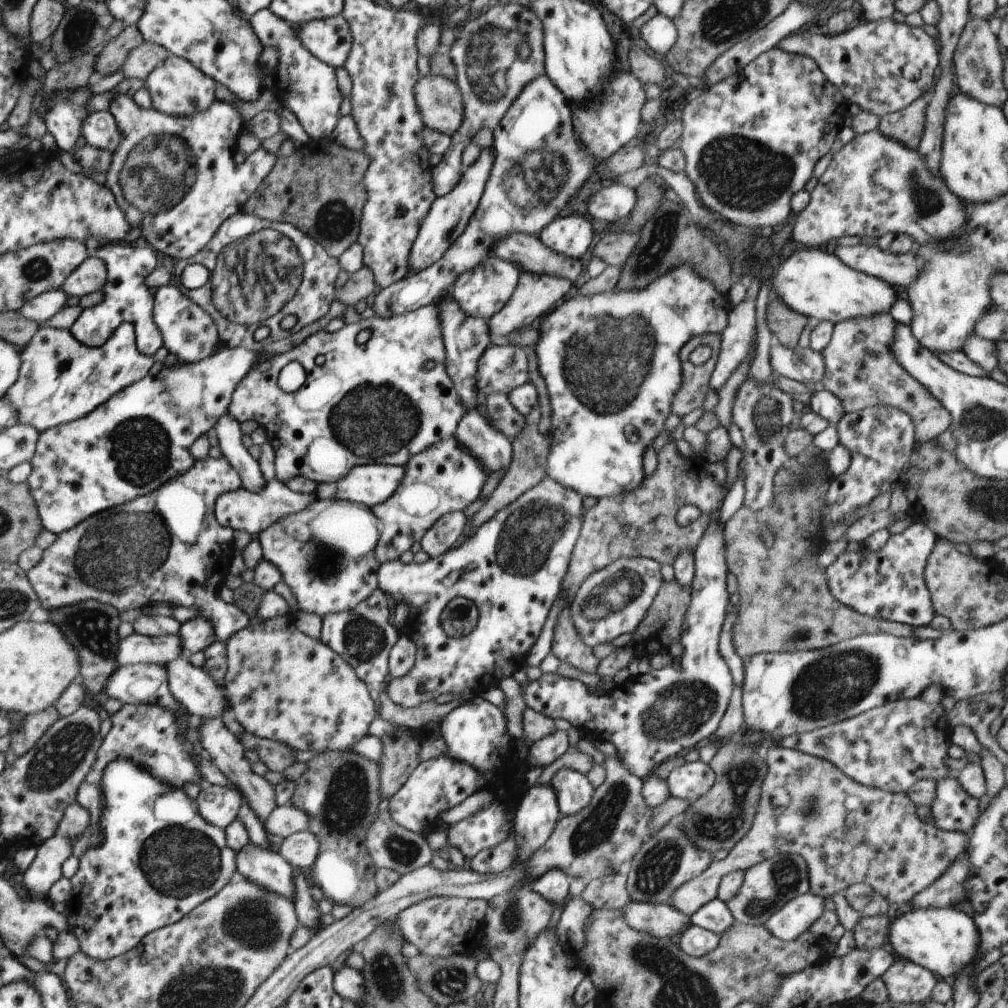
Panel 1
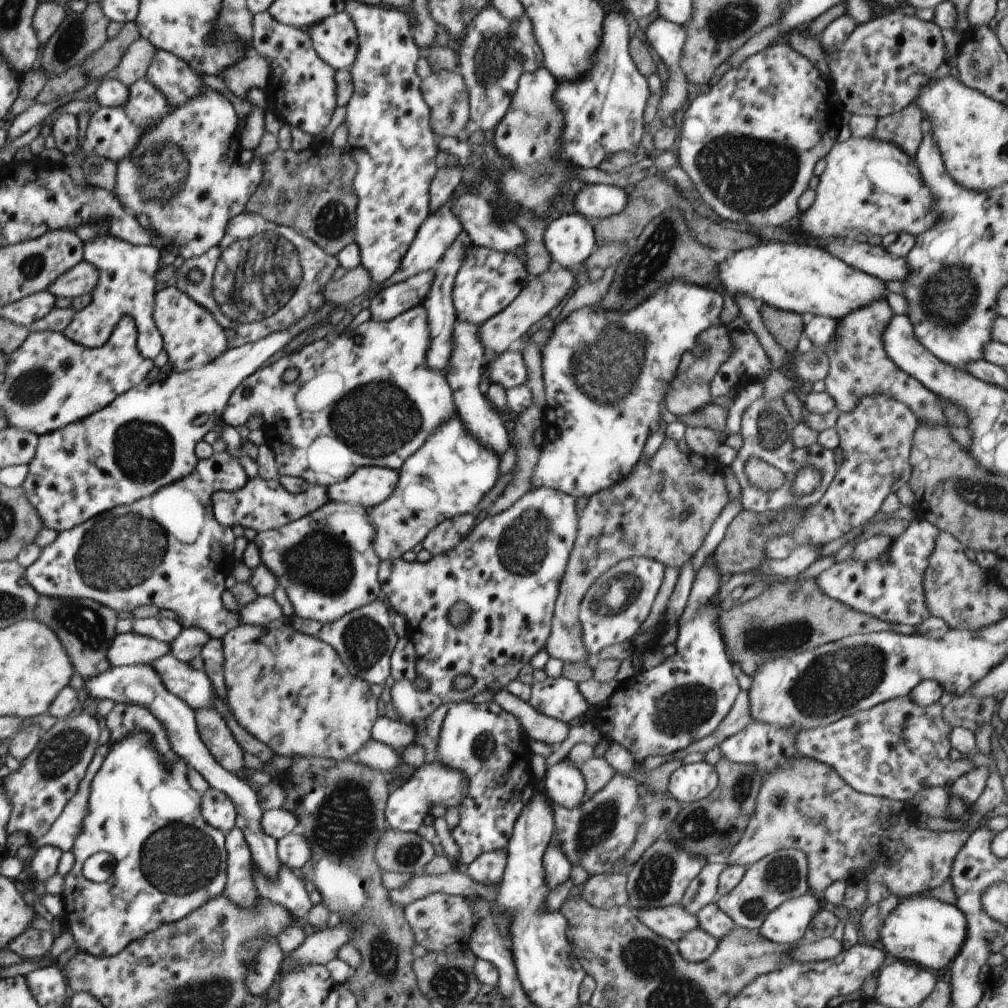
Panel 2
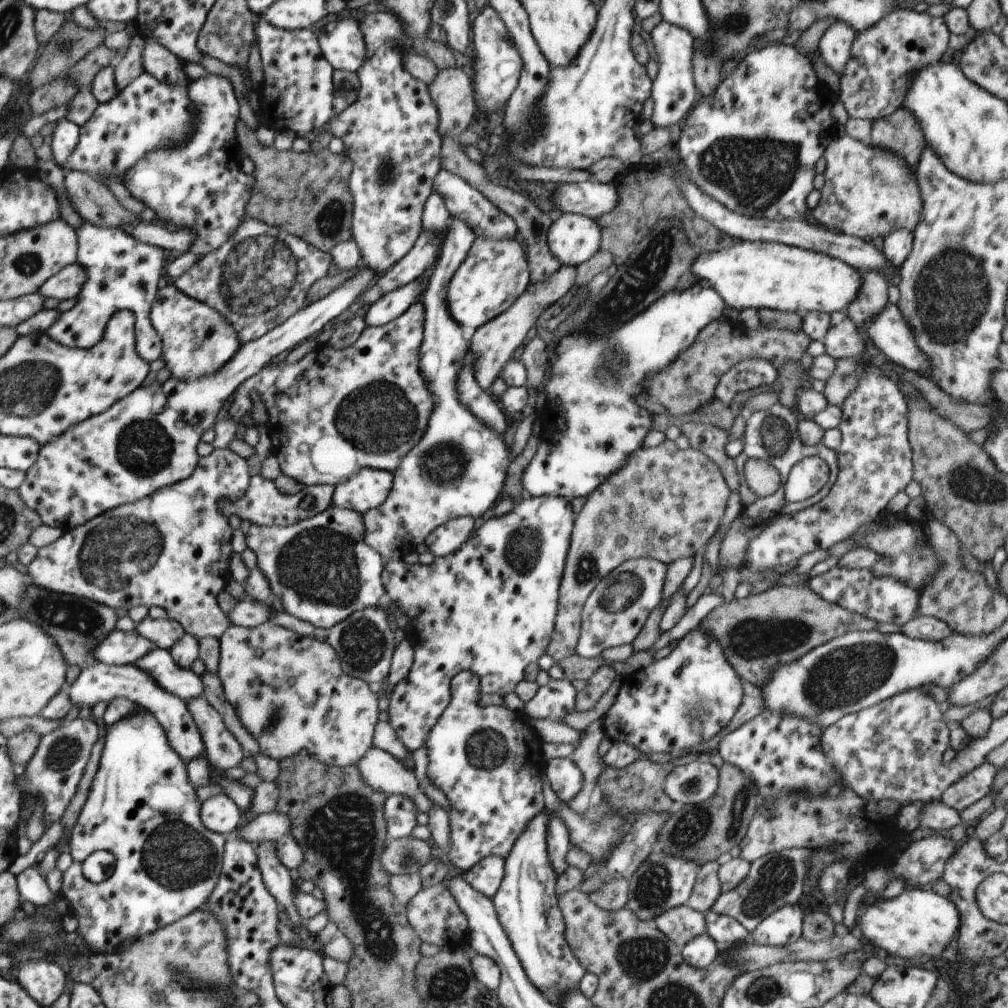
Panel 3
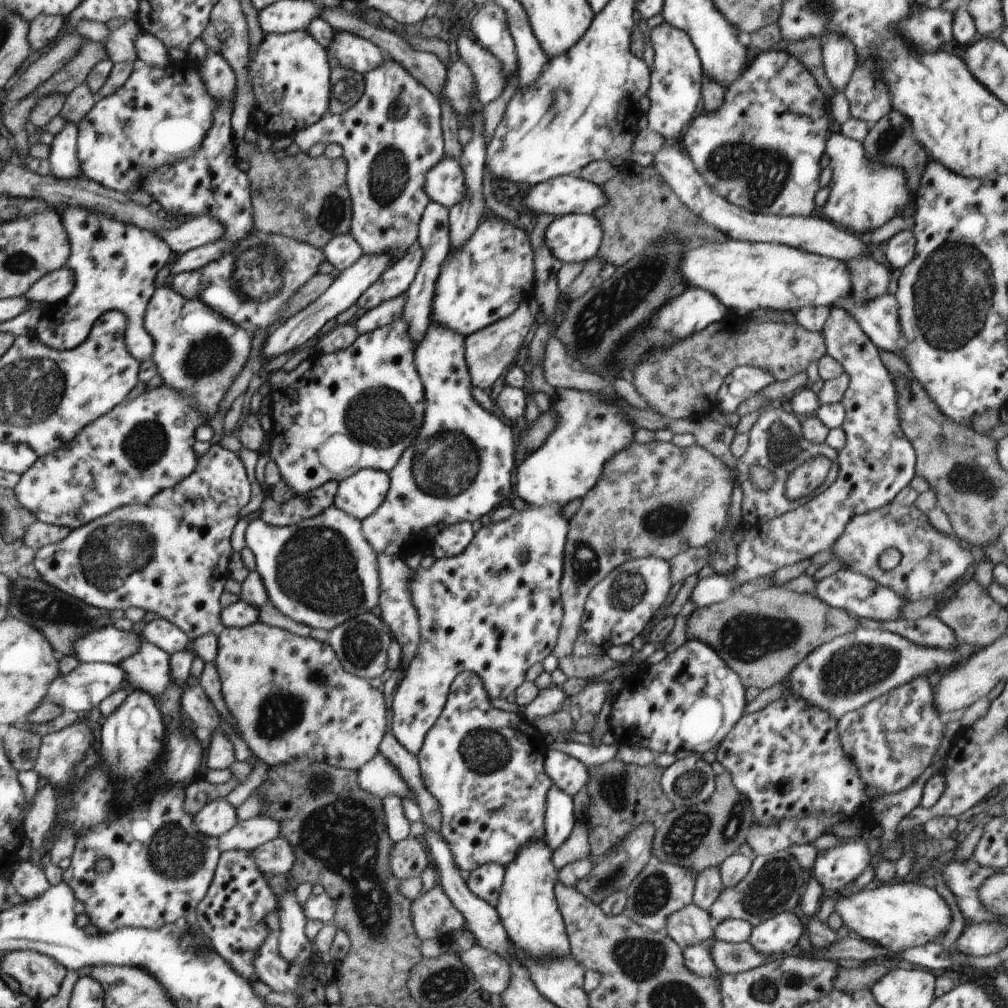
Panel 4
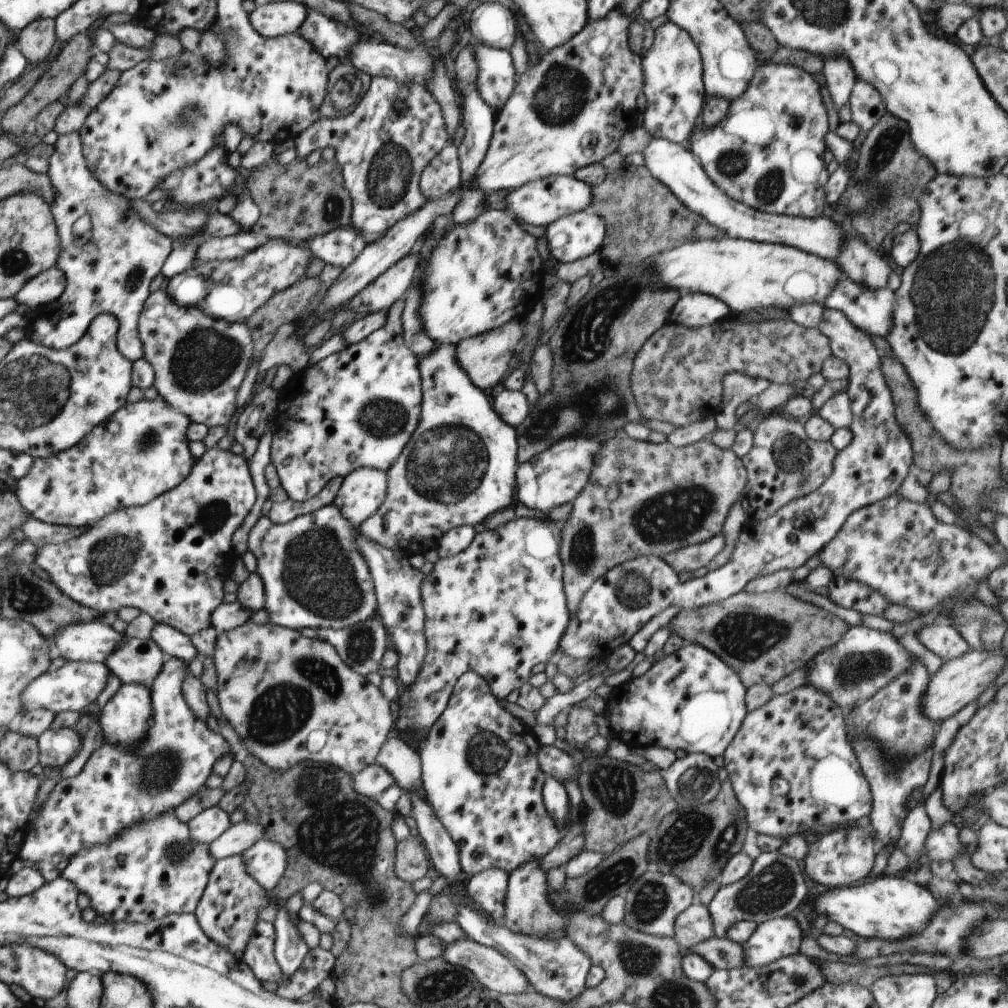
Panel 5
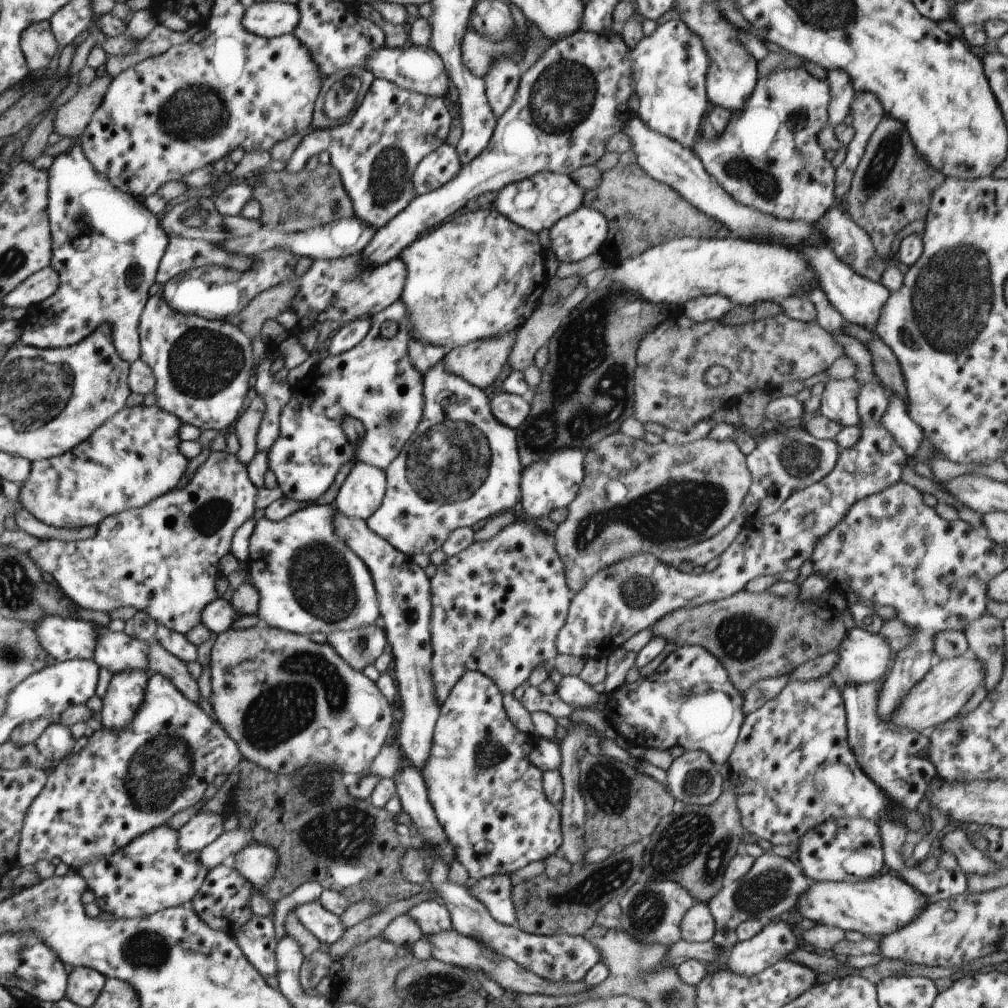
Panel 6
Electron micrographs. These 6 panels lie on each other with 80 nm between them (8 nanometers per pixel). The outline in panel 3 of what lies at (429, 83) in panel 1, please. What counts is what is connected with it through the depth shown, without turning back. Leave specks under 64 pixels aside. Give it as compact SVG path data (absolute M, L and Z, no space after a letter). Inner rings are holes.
M453 67L440 71L434 84L427 86L438 108L440 135L457 138L470 127L477 111L473 80L464 70Z

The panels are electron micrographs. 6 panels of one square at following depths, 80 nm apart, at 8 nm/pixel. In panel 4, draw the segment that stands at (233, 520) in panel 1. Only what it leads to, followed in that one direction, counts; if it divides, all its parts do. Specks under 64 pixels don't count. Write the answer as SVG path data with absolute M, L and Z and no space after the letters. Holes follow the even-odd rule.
M328 482L312 492L293 496L283 502L276 502L272 497L264 498L260 519L272 526L294 526L300 520L317 516L322 510L332 507L338 486L338 482Z

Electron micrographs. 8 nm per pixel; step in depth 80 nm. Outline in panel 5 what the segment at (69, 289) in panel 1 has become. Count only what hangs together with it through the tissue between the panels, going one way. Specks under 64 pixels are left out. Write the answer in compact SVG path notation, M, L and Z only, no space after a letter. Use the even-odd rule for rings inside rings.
M60 268L46 270L22 286L21 293L14 298L16 304L26 305L30 311L53 304L66 290L66 276Z

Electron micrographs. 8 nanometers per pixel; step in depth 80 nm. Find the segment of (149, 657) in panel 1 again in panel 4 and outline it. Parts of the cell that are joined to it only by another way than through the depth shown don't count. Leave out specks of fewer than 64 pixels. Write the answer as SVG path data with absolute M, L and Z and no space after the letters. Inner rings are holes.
M100 626L74 642L74 658L80 663L111 663L118 665L138 652L142 637L114 626Z

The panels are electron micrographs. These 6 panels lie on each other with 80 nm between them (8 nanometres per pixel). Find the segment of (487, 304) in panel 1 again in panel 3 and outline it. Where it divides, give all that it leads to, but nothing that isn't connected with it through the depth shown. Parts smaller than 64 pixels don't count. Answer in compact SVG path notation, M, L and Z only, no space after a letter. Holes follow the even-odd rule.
M478 236L446 286L446 308L460 327L478 330L508 311L530 284L526 250L518 236L508 240Z

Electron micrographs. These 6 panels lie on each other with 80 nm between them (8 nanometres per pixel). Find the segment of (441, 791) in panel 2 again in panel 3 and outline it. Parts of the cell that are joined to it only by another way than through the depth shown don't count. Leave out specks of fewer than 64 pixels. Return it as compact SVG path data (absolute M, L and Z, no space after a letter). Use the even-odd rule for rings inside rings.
M402 794L387 796L383 812L387 826L386 845L398 838L411 836L412 830L417 825L416 814L419 811L408 796Z

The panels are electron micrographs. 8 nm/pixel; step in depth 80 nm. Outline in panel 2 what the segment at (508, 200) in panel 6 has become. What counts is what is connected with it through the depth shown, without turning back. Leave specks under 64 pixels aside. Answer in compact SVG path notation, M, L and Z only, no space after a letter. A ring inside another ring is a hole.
M592 184L586 185L574 196L576 213L596 223L612 214L620 214L626 209L628 194L625 189L615 185Z

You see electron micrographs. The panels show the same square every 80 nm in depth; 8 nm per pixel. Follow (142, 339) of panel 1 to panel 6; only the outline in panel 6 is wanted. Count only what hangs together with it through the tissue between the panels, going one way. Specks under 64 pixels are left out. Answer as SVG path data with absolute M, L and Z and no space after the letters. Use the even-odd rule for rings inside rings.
M79 141L68 152L54 157L47 172L50 174L47 212L52 236L49 267L58 273L60 286L52 296L28 308L21 323L20 340L11 346L24 344L38 349L67 348L85 341L94 330L98 330L98 326L108 324L119 358L132 364L141 359L140 316L149 300L150 287L155 284L169 237L144 203L133 195L125 194L104 175L98 175Z

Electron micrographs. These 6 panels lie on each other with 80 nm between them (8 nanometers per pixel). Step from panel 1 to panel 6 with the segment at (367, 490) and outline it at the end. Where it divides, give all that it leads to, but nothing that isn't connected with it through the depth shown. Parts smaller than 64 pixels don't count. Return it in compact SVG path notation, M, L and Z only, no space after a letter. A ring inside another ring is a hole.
M358 462L338 490L334 506L348 518L366 521L382 505L386 490L386 472Z

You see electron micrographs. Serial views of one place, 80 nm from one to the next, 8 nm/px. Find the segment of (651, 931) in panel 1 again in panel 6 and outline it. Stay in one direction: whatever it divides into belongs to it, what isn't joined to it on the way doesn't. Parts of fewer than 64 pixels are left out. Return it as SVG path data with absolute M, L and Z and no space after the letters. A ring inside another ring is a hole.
M704 902L693 905L680 924L680 933L683 940L692 943L713 941L715 934L714 916Z

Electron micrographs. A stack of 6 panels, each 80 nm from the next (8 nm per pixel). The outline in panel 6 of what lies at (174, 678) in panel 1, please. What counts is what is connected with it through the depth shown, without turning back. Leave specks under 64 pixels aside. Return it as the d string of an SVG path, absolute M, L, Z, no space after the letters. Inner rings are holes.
M96 624L100 628L97 650L93 661L113 674L124 670L148 669L148 641L131 638L124 632L112 632L108 626Z

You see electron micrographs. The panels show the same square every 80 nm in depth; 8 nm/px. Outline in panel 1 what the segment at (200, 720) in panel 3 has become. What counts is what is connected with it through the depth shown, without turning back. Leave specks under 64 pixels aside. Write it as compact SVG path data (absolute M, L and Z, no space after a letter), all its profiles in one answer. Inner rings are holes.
M202 719L199 727L201 734L200 740L204 750L206 750L206 755L211 759L216 769L222 771L222 774L224 774L228 780L231 780L245 795L248 806L252 809L252 812L255 812L255 815L264 825L267 822L267 818L277 807L274 786L263 776L254 773L252 763L244 756L245 746L241 743L241 740L224 725L222 719Z

